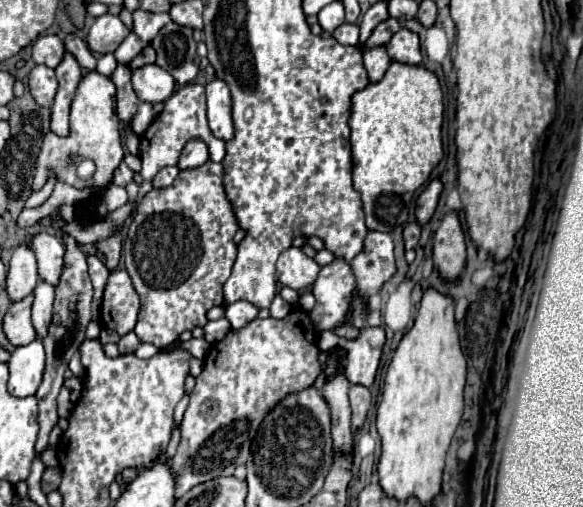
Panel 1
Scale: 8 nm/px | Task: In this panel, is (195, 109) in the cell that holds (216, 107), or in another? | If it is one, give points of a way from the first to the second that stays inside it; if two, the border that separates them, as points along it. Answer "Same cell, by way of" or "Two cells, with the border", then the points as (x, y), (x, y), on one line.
Two cells, with the border (204, 86), (206, 90), (206, 113), (209, 130), (211, 130), (215, 138), (219, 138), (219, 140), (224, 140), (226, 143)

